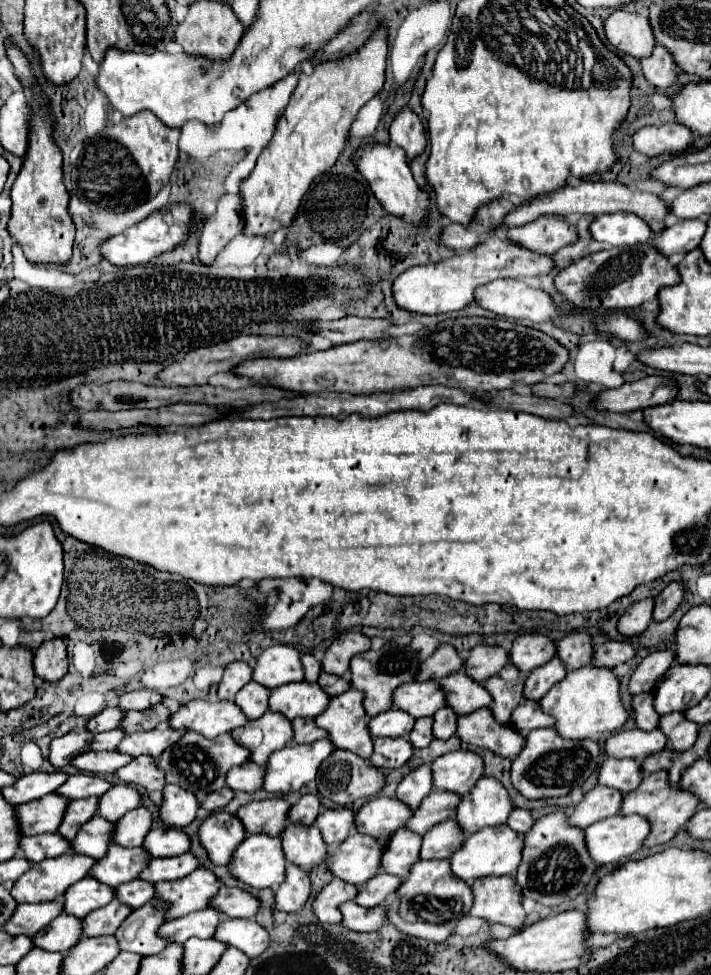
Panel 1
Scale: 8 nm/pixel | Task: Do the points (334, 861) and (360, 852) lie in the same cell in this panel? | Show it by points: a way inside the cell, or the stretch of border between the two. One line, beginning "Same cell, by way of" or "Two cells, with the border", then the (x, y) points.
Same cell, by way of (347, 862)

